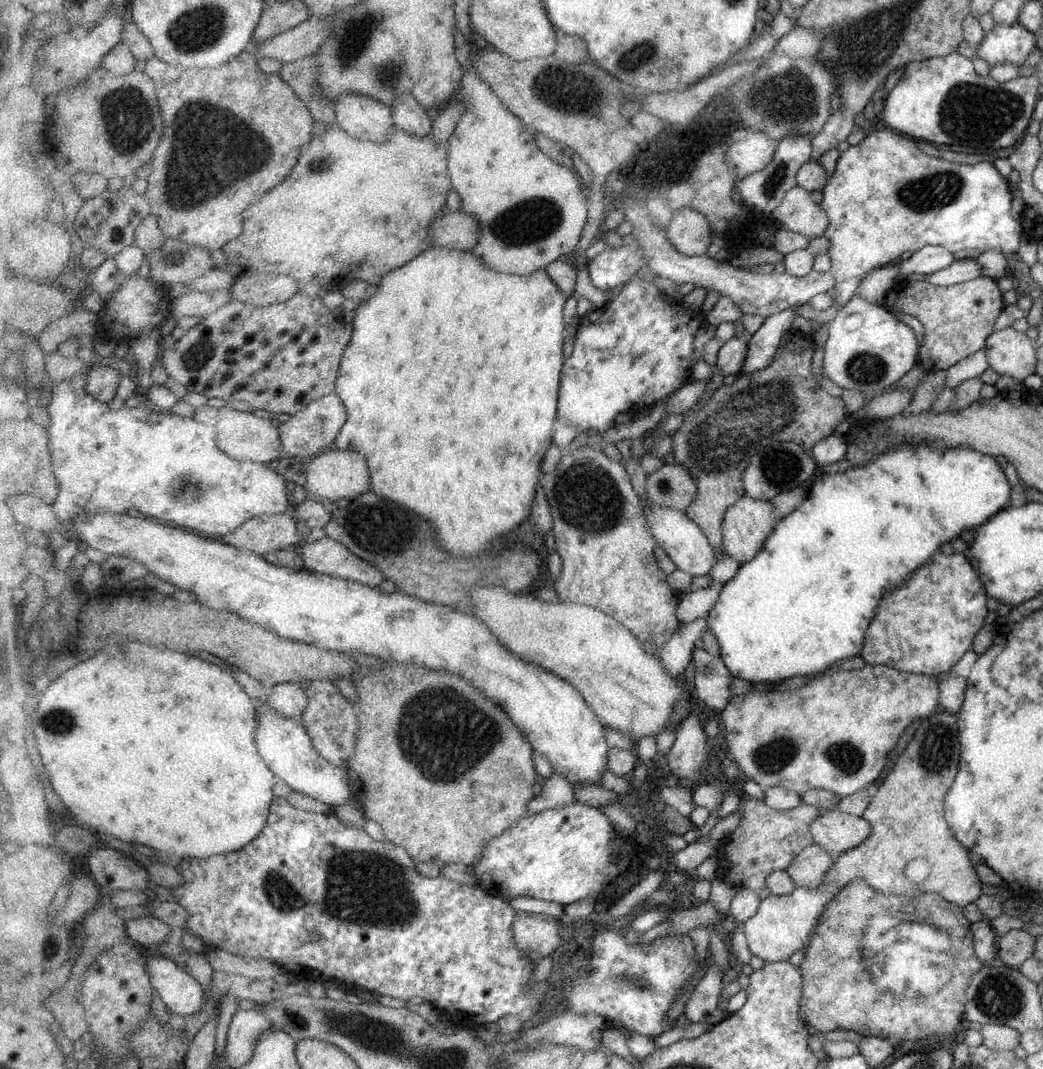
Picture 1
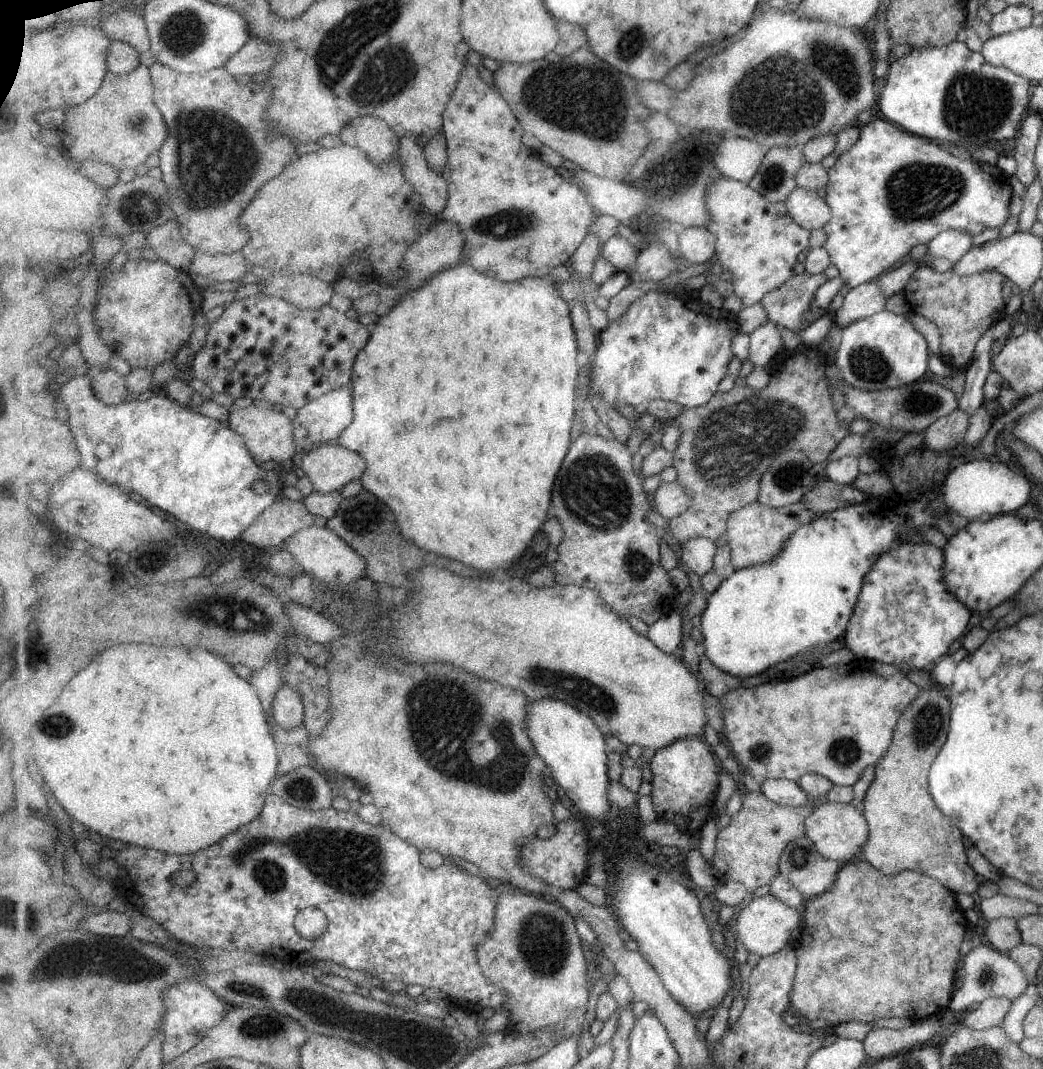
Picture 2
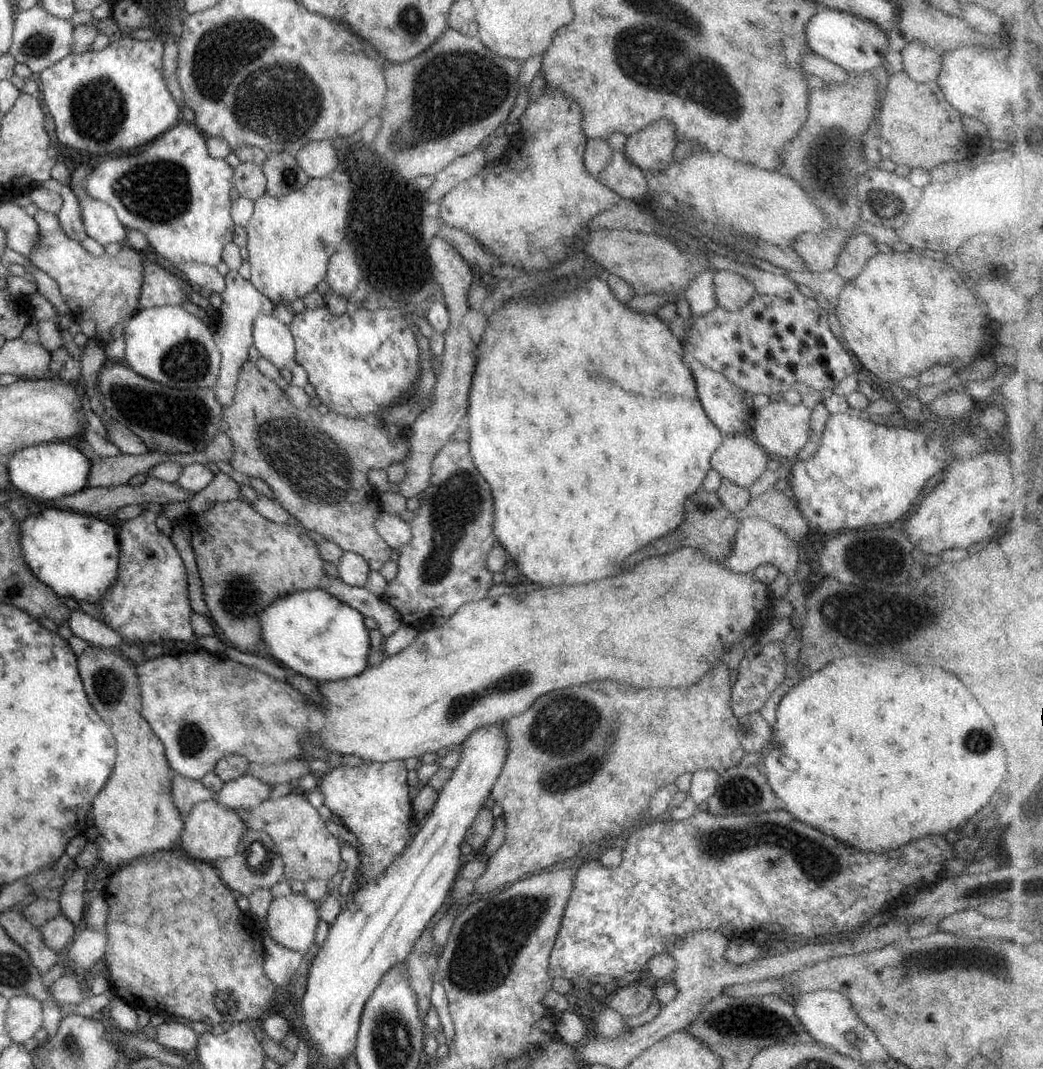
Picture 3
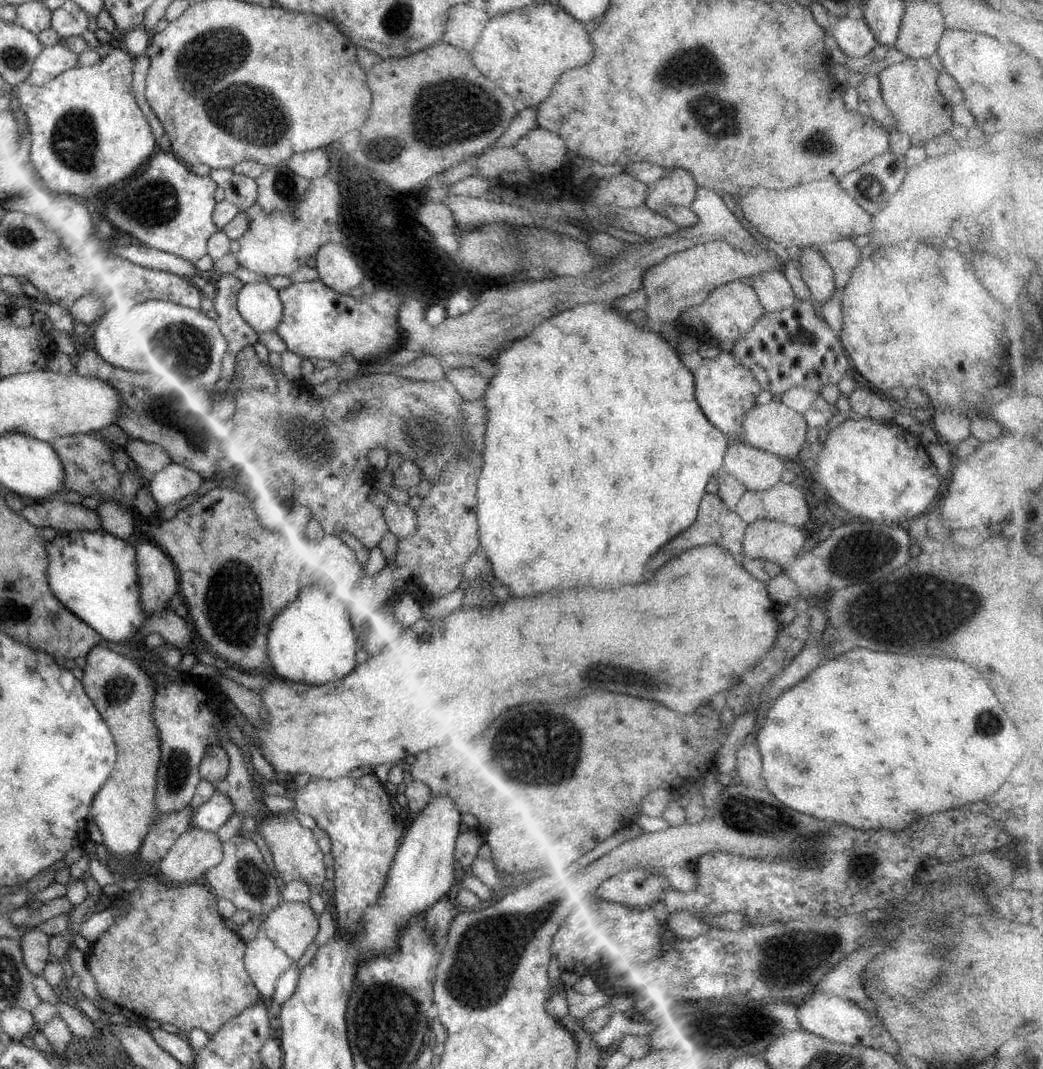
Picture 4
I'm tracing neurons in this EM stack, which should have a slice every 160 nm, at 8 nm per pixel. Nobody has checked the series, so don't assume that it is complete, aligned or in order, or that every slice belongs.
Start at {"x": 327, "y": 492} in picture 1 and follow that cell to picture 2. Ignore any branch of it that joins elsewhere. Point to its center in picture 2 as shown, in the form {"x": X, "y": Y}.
{"x": 329, "y": 467}

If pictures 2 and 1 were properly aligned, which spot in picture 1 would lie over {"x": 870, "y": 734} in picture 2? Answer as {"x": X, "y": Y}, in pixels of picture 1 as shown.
{"x": 881, "y": 741}

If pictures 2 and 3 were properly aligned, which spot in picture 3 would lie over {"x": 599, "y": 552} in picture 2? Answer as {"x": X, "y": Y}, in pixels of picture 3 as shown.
{"x": 459, "y": 564}

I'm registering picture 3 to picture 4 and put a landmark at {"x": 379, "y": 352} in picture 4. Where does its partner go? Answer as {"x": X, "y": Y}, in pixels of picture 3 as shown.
{"x": 378, "y": 384}

